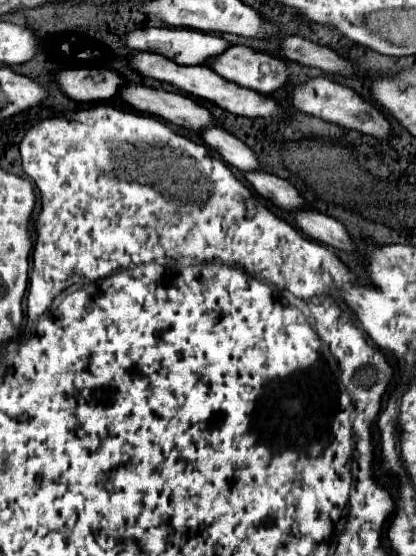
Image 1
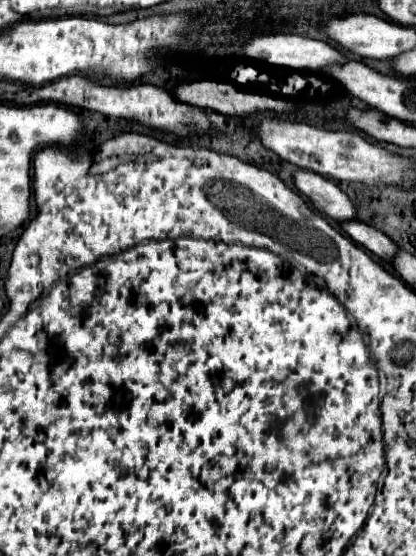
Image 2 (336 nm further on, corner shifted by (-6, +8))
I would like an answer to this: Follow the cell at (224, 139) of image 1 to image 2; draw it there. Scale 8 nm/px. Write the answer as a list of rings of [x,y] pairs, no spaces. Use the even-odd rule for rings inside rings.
[[[298,169],[294,173],[296,187],[310,199],[310,203],[322,213],[334,219],[342,225],[342,221],[354,221],[356,219],[356,207],[348,199],[346,193],[342,193],[330,179],[316,175],[312,171]]]

